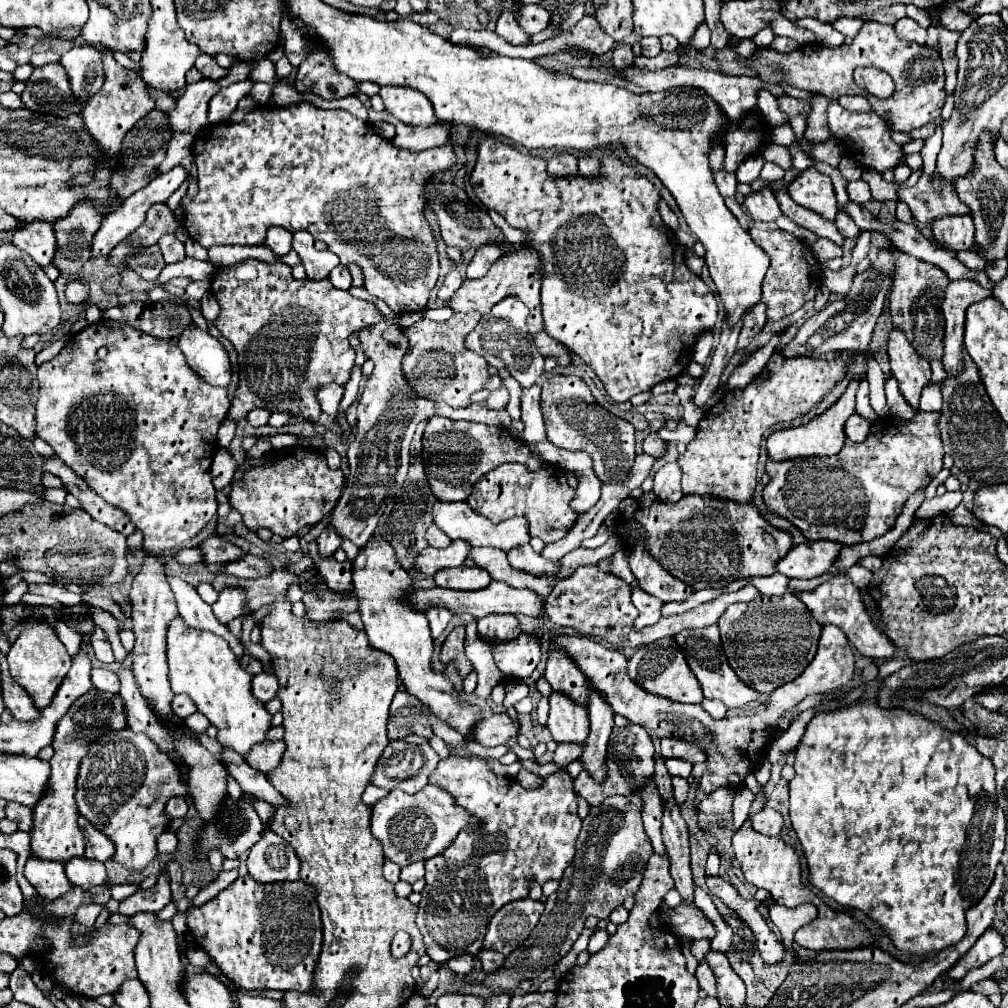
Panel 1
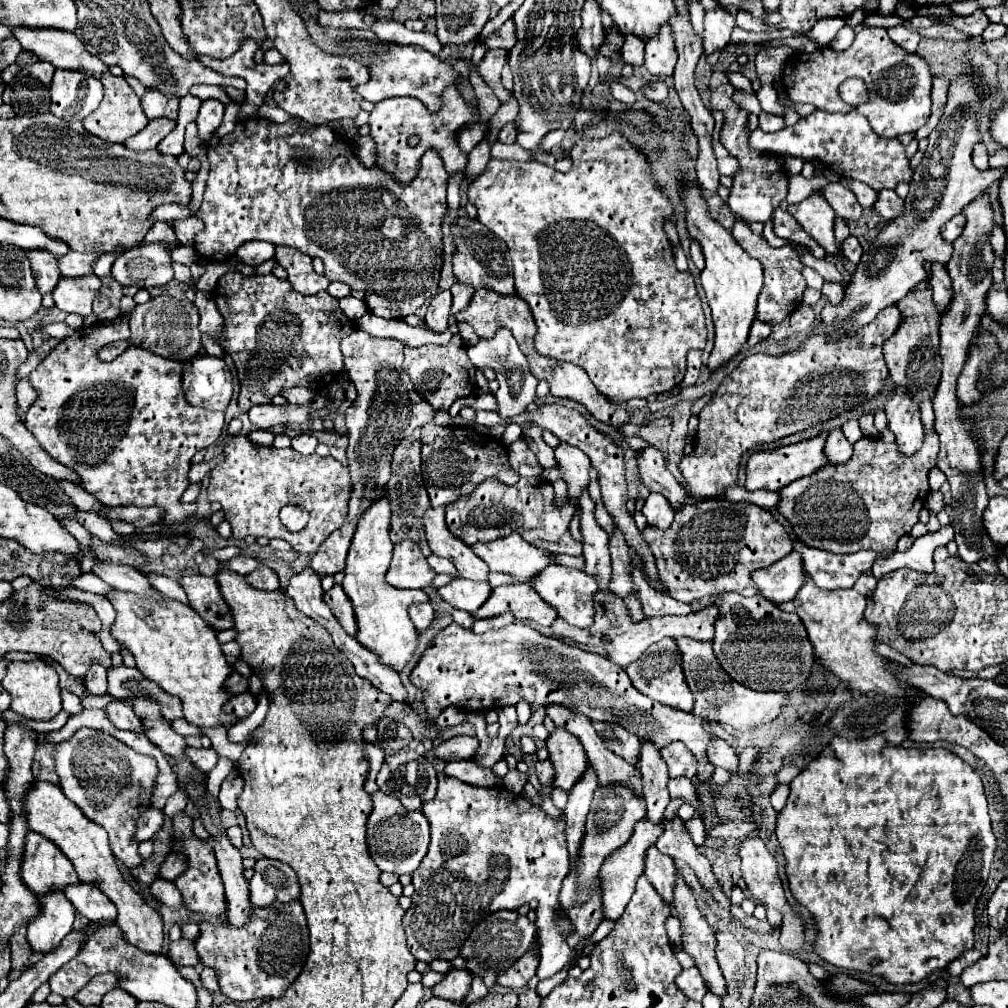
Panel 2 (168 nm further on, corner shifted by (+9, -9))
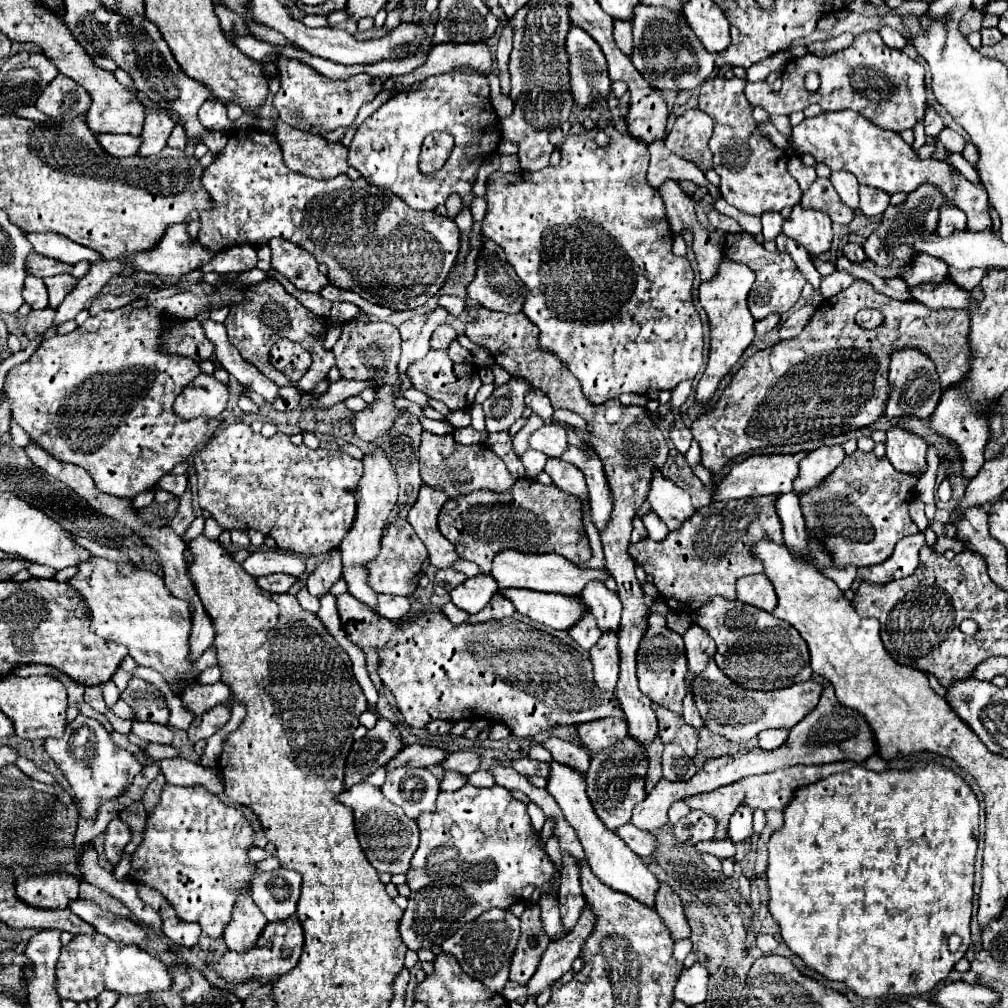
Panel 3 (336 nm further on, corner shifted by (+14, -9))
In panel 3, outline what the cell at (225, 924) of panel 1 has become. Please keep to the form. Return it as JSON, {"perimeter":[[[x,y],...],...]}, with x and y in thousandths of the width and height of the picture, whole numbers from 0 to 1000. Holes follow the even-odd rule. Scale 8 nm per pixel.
{"perimeter":[[[290,908],[282,914],[264,916],[262,924],[258,926],[258,930],[252,936],[252,941],[246,941],[240,945],[228,943],[228,941],[224,941],[222,945],[208,943],[210,949],[206,951],[206,959],[210,963],[214,963],[216,969],[220,969],[224,975],[230,975],[230,977],[242,977],[242,975],[256,973],[256,971],[272,973],[296,957],[298,947],[300,947],[300,936],[302,936],[300,918],[298,918],[296,910]]]}

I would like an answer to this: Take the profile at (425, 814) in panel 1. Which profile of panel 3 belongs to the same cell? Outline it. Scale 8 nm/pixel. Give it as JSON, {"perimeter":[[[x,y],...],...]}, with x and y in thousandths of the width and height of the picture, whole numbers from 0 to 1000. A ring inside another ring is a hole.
{"perimeter":[[[355,777],[343,783],[337,791],[337,797],[345,799],[351,803],[351,813],[353,813],[353,826],[355,834],[367,854],[367,858],[375,866],[403,866],[407,860],[407,852],[415,842],[417,836],[417,824],[411,813],[403,811],[397,801],[389,799],[375,781],[365,779],[365,777]]]}

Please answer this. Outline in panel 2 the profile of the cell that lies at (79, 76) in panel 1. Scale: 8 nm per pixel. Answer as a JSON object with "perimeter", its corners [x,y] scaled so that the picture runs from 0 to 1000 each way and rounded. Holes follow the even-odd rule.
{"perimeter":[[[57,68],[51,82],[49,110],[66,120],[82,120],[98,106],[102,98],[102,84],[78,70]]]}

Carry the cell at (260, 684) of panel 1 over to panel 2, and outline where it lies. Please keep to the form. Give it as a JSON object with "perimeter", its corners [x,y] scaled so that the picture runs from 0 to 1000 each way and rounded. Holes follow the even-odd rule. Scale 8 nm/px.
{"perimeter":[[[245,686],[245,688],[229,691],[227,697],[223,699],[223,705],[227,705],[227,709],[235,709],[235,713],[243,713],[243,711],[247,711],[253,705],[253,701],[255,701],[255,695]]]}

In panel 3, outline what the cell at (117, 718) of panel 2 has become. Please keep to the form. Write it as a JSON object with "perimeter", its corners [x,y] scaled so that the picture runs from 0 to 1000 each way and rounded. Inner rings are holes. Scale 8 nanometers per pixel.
{"perimeter":[[[135,715],[135,719],[131,719],[131,727],[149,737],[171,737],[171,725],[167,723],[167,719]]]}

